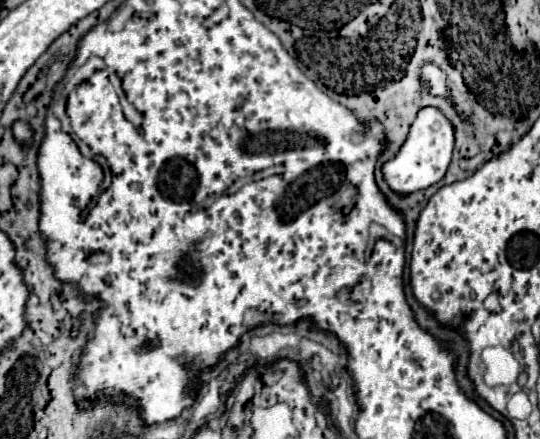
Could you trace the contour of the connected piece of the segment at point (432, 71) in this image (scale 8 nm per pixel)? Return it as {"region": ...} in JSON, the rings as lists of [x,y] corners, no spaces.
{"region":[[[424,66],[422,68],[422,76],[424,80],[430,84],[430,92],[436,94],[436,96],[448,96],[448,90],[446,90],[446,80],[444,80],[444,72],[436,66]]]}

